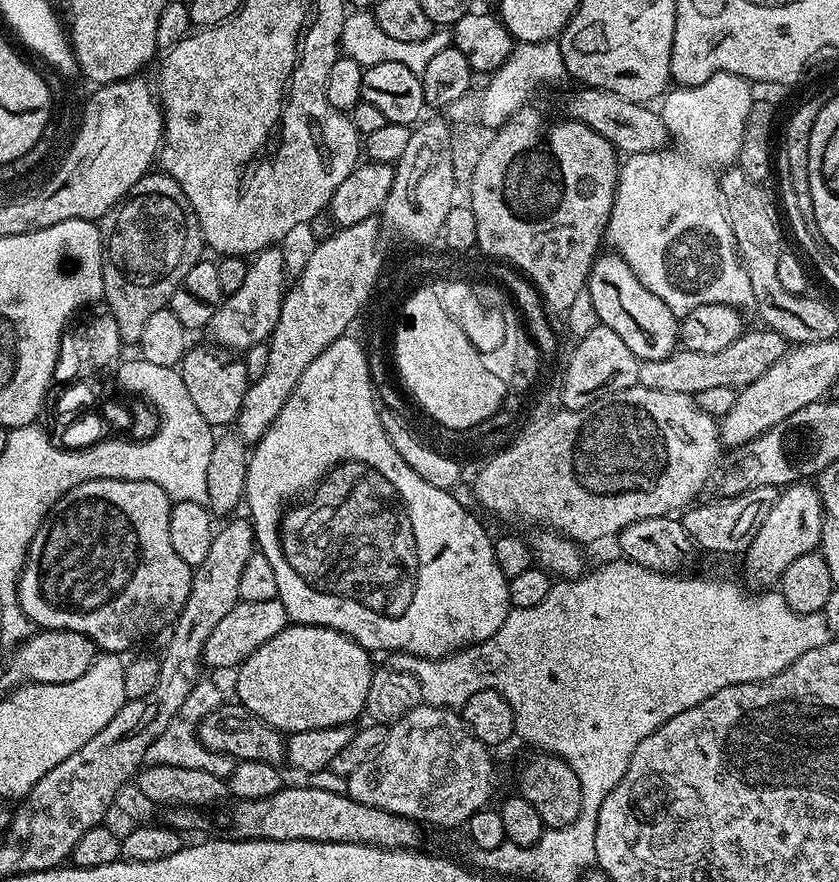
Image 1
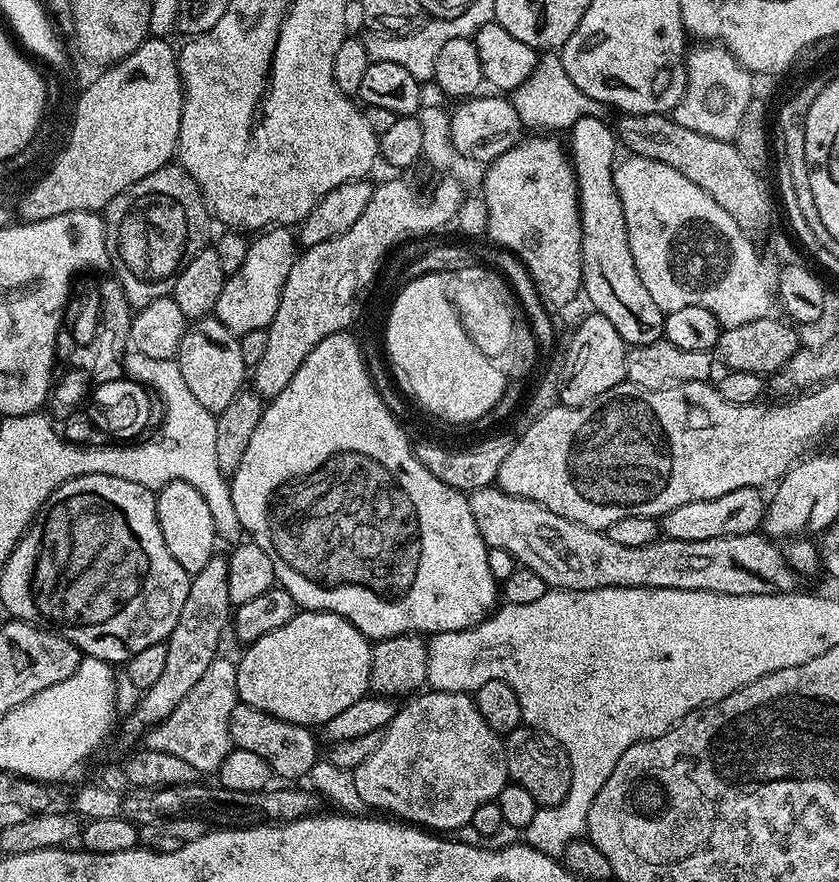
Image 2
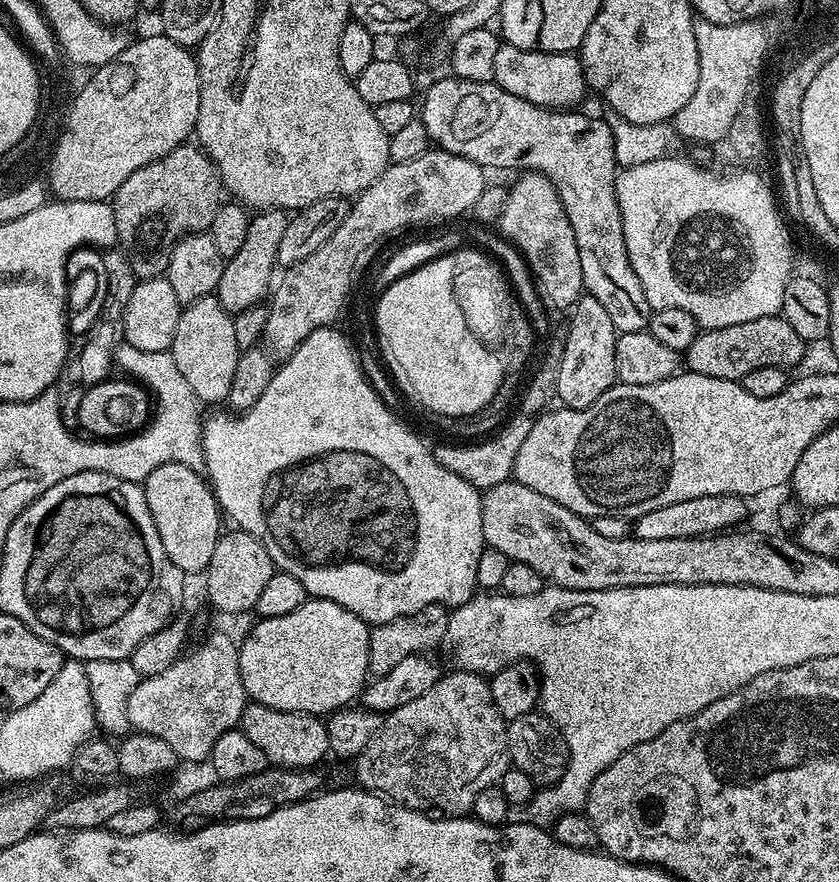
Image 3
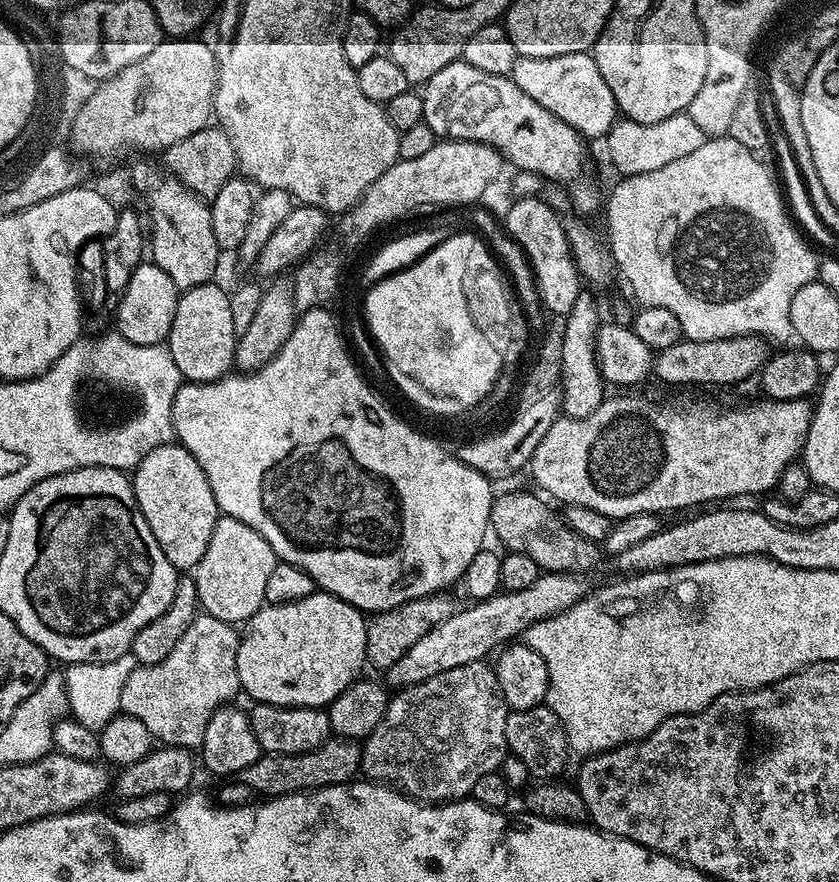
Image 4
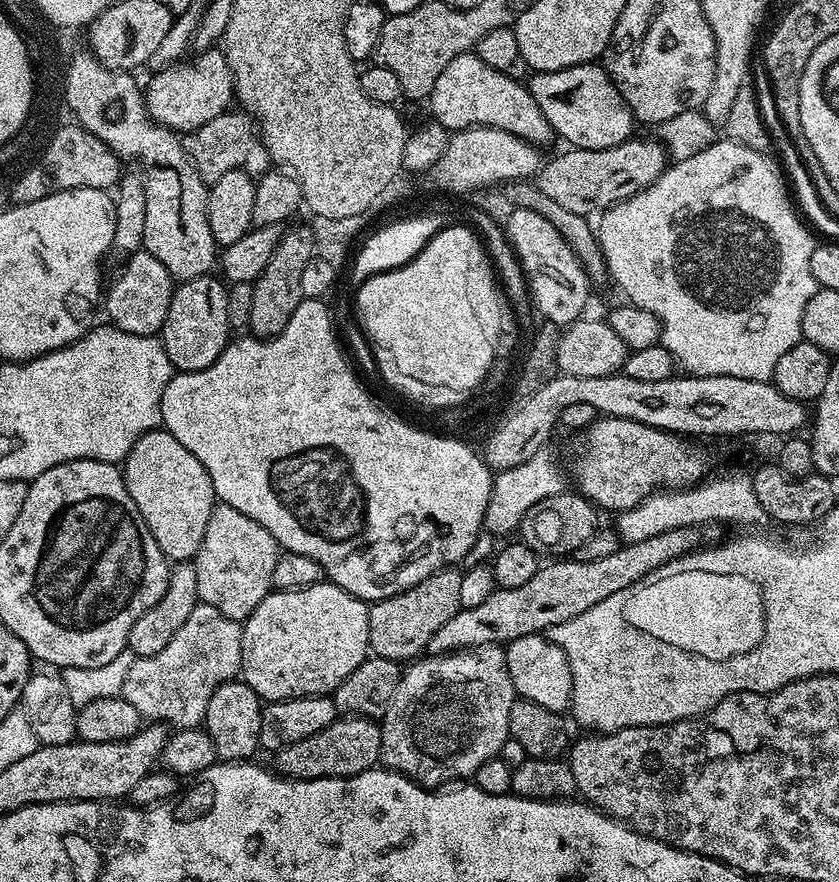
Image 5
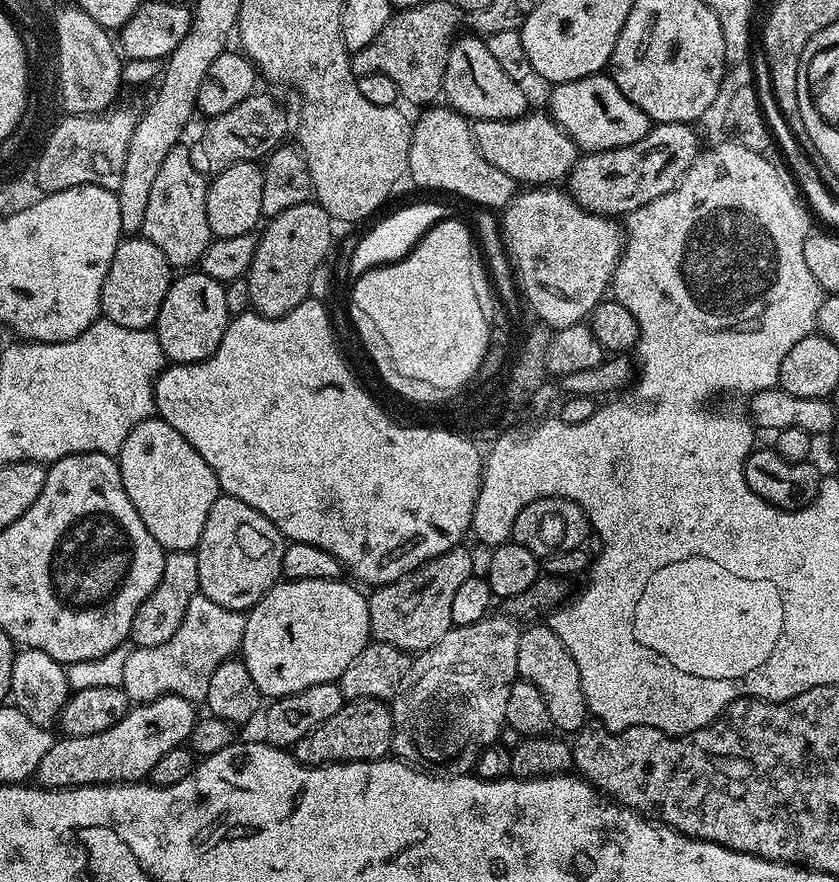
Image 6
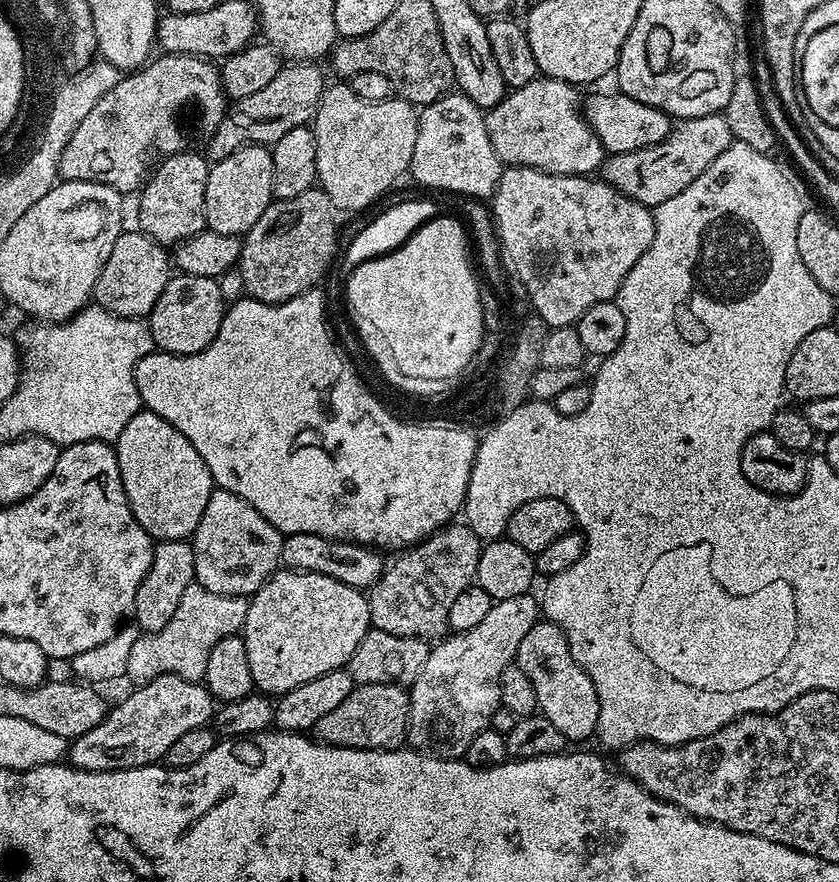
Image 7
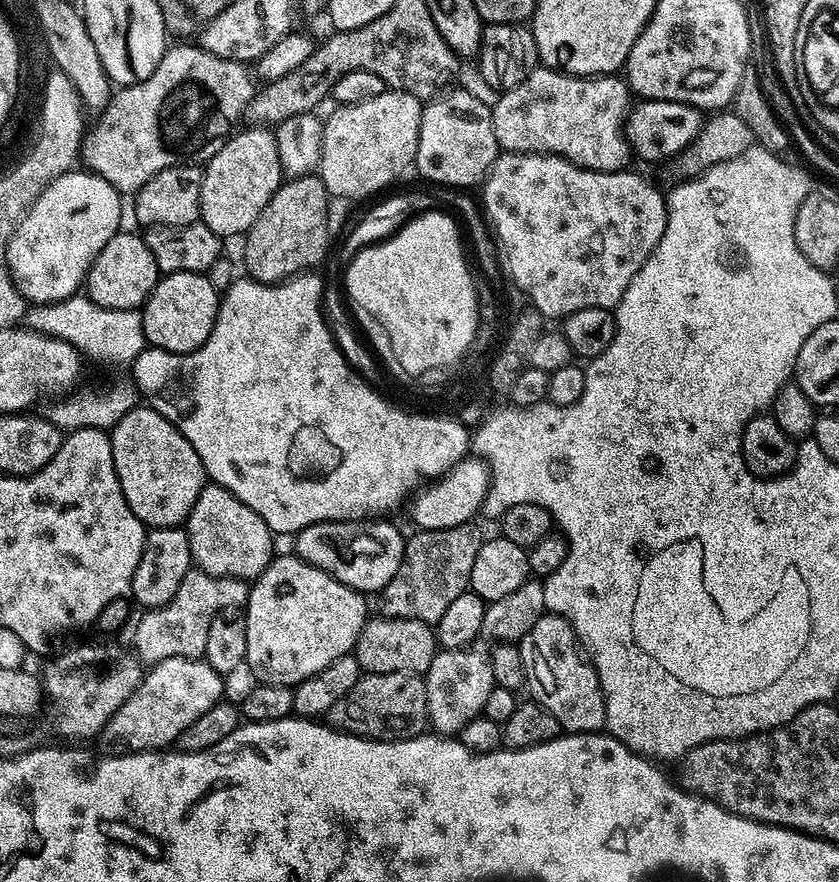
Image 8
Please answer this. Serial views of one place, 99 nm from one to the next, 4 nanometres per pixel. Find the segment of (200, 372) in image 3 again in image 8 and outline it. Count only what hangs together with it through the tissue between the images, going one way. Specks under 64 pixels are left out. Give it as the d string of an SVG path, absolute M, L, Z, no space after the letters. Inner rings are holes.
M169 272L161 275L142 309L145 341L167 352L193 352L210 338L220 309L221 293L210 286L203 272Z

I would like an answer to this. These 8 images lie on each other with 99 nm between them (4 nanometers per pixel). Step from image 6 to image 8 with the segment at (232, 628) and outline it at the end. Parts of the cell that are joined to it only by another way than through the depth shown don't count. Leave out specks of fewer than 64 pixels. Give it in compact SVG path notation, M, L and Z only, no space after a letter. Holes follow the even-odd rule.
M193 567L182 578L178 594L161 608L142 611L142 622L134 641L134 652L145 665L157 664L166 658L200 658L206 650L206 638L210 635L210 622L221 613L240 610L247 605L249 581L238 578L222 578L206 574Z

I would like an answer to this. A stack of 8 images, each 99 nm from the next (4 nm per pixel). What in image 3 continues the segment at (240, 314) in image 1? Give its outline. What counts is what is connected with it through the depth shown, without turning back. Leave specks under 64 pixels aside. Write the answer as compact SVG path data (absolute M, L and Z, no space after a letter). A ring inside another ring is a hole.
M278 208L260 210L251 217L250 230L246 230L242 250L238 250L238 254L227 257L222 278L214 293L227 312L235 314L246 310L250 306L261 303L269 295L278 272L276 263L278 245L282 243L282 230L286 230L289 219L289 213Z

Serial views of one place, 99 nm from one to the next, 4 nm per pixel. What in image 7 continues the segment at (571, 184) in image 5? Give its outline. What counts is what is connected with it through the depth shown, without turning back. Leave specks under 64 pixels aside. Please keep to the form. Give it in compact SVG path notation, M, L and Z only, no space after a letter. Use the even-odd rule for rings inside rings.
M723 114L680 120L669 136L662 138L662 142L654 142L654 146L611 153L602 165L602 179L634 198L634 202L654 210L662 202L674 198L674 194L682 194L682 190L686 190L686 186L690 186L690 182L694 182L694 178L698 178L698 174L732 143L732 131Z

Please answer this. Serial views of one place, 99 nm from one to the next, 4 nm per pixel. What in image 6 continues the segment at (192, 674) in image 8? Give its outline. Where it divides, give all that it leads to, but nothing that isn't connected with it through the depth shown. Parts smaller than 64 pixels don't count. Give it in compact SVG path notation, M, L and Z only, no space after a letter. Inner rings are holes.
M159 696L153 700L145 700L129 707L128 712L110 730L102 730L102 734L86 734L85 736L65 736L53 739L50 750L46 750L46 758L38 762L34 780L41 788L77 788L91 784L138 784L147 781L150 770L170 750L181 747L188 735L194 730L198 719L197 705L181 696Z

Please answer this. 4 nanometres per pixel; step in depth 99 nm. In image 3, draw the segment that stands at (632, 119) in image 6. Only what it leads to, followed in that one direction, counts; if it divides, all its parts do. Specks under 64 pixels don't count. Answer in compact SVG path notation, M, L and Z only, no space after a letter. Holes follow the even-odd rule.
M507 42L501 43L498 54L494 54L494 74L492 80L506 94L526 98L526 102L540 108L553 110L572 110L586 93L584 71L579 55L571 52L539 52L522 50Z

